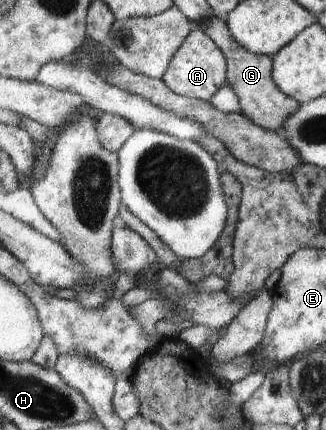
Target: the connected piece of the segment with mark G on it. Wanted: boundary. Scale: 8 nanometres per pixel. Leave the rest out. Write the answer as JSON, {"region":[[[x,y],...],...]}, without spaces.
{"region":[[[213,17],[205,21],[199,28],[215,41],[215,45],[225,53],[229,65],[228,67],[228,86],[238,94],[239,101],[243,109],[243,114],[251,119],[256,125],[263,129],[281,133],[283,125],[287,119],[299,109],[299,101],[285,94],[273,78],[274,57],[263,54],[252,53],[247,47],[243,47],[231,33],[231,29],[222,21],[221,18]]]}

